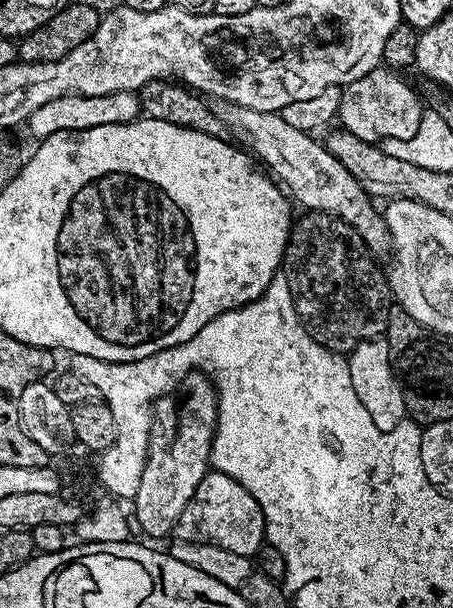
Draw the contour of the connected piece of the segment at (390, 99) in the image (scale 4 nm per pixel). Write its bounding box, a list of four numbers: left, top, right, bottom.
[337,67,423,143]

